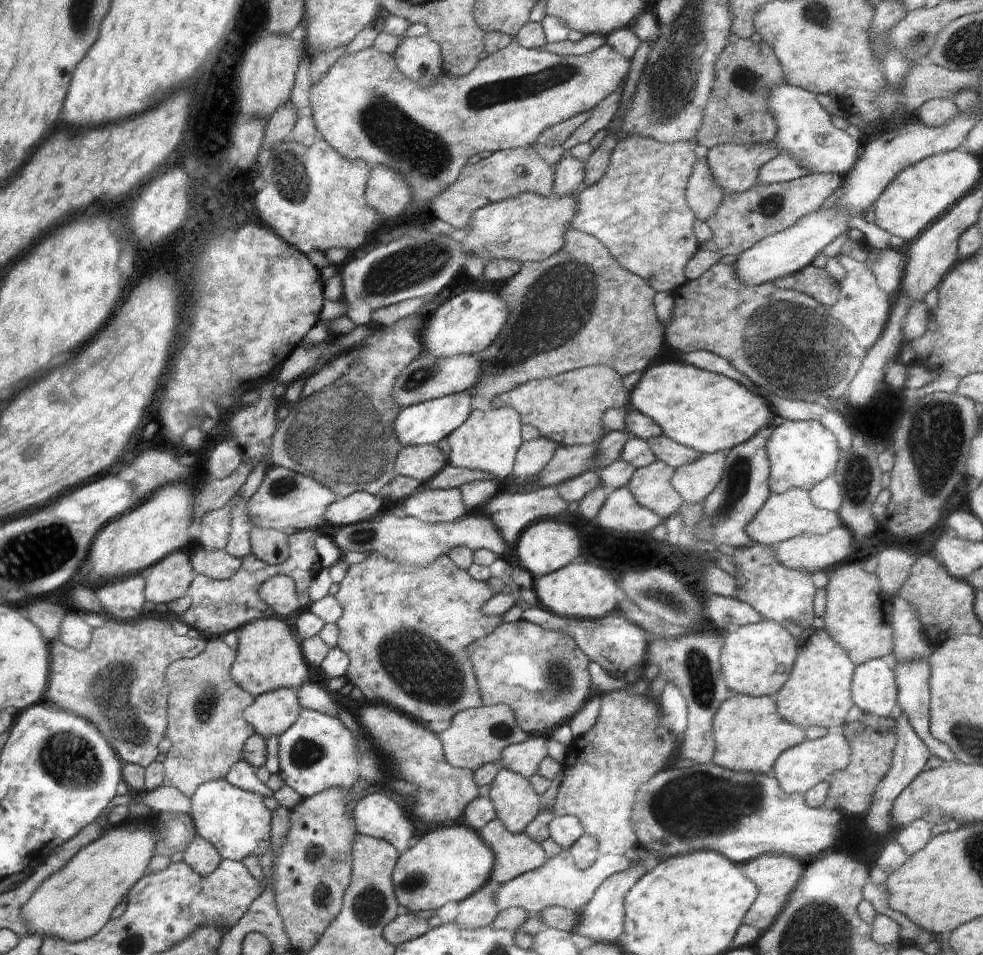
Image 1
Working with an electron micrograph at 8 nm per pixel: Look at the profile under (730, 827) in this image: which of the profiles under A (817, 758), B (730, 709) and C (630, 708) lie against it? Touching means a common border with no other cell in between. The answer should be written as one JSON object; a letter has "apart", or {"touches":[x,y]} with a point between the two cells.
{"A":{"touches":[782,789]},"B":{"touches":[740,770]},"C":{"touches":[632,810]}}

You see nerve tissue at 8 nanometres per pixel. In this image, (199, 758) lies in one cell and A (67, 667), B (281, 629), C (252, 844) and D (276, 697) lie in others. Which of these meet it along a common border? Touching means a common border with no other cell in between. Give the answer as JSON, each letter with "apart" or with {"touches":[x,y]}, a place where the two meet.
{"A":{"touches":[193,655]},"B":{"touches":[234,678]},"C":{"touches":[206,782]},"D":{"touches":[247,719]}}

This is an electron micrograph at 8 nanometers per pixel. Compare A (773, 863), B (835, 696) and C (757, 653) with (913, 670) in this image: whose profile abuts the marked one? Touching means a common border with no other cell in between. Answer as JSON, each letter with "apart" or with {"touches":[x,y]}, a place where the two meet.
{"A":"apart","B":"apart","C":"apart"}

